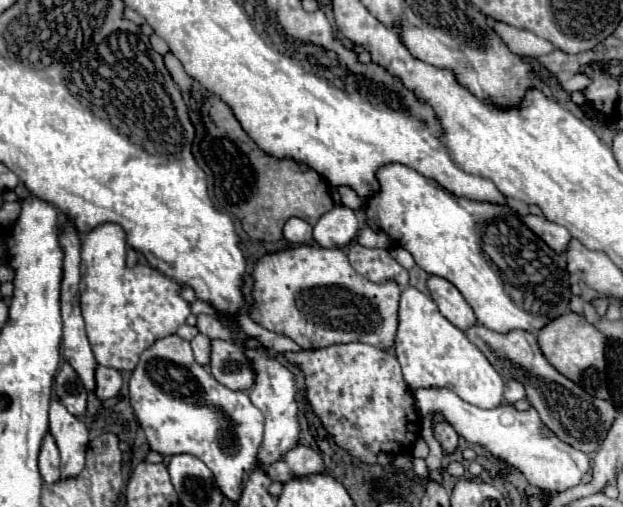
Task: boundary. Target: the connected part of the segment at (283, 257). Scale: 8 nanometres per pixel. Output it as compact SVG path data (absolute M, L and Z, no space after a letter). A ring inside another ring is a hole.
M305 244L297 248L287 248L275 254L267 254L255 266L255 308L251 318L271 332L293 338L301 348L325 348L333 344L363 342L387 350L393 346L397 332L397 310L399 310L399 286L395 282L375 284L361 274L357 274L347 256L341 250L329 250L319 244Z

